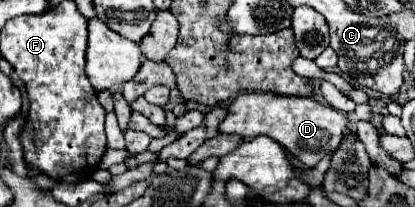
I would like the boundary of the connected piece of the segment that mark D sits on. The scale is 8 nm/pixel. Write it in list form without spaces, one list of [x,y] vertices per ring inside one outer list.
[[[248,92],[248,94],[238,94],[226,110],[228,114],[222,120],[218,132],[236,134],[242,138],[268,136],[278,144],[282,144],[296,160],[300,160],[308,168],[314,168],[324,156],[330,156],[340,146],[348,124],[348,116],[344,112],[332,110],[304,96]]]

